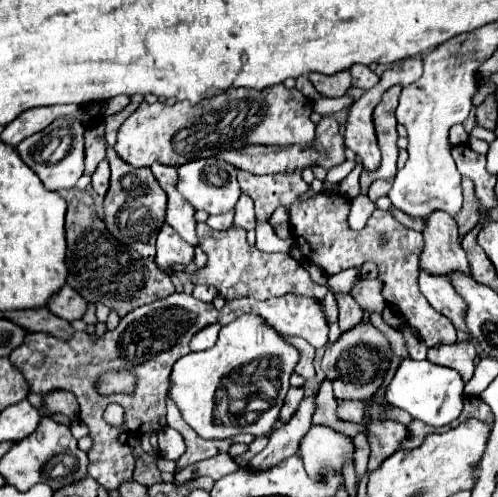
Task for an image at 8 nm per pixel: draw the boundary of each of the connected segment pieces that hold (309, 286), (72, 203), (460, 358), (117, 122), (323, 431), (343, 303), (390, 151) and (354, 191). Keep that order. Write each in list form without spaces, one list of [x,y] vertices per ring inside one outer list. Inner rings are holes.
[[[198,224],[198,238],[200,248],[208,254],[208,264],[192,274],[194,284],[210,284],[216,286],[218,292],[226,298],[244,298],[252,296],[258,300],[268,300],[272,296],[284,296],[284,294],[298,294],[298,296],[312,296],[316,300],[322,300],[328,292],[326,286],[320,286],[312,282],[308,270],[296,262],[290,254],[268,254],[258,250],[256,246],[250,246],[246,242],[246,234],[242,228],[232,226],[228,230],[212,230],[208,224]]]
[[[58,190],[68,202],[66,212],[66,240],[68,240],[68,286],[92,304],[106,304],[120,318],[138,306],[166,298],[176,292],[172,278],[156,266],[156,262],[142,258],[134,248],[114,240],[104,220],[96,214],[94,200],[86,190]]]
[[[456,342],[454,346],[438,346],[436,350],[428,350],[428,360],[440,366],[456,368],[464,382],[468,382],[474,374],[474,358],[476,350],[472,342]]]
[[[130,102],[122,112],[116,112],[116,114],[112,114],[112,116],[106,118],[106,142],[108,142],[108,146],[114,146],[114,144],[116,144],[118,128],[122,126],[122,122],[124,122],[136,108],[138,108],[138,104]]]
[[[312,426],[300,444],[300,456],[306,472],[316,478],[326,468],[342,470],[344,462],[354,456],[354,444],[328,426]]]
[[[338,292],[338,294],[336,294],[336,300],[338,300],[338,308],[340,308],[338,324],[340,324],[342,332],[344,332],[344,330],[350,330],[352,326],[356,326],[356,324],[362,320],[364,312],[362,312],[360,304],[358,304],[350,294]]]
[[[396,84],[392,88],[388,88],[380,100],[380,104],[374,108],[372,114],[372,122],[374,122],[374,130],[376,130],[376,138],[378,138],[378,146],[382,150],[382,164],[378,170],[362,172],[362,178],[382,178],[382,180],[392,180],[396,176],[396,160],[398,160],[398,132],[396,132],[396,106],[398,106],[398,98],[400,98],[402,86]]]
[[[356,164],[355,168],[340,182],[340,193],[348,199],[354,199],[360,193],[360,175],[363,165]]]

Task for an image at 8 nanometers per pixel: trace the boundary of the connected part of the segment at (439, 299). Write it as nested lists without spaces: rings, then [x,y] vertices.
[[[422,270],[420,272],[420,290],[428,298],[432,308],[436,312],[444,314],[456,326],[456,330],[470,334],[470,330],[464,322],[464,314],[468,310],[468,304],[456,294],[452,280],[448,276],[432,276]]]

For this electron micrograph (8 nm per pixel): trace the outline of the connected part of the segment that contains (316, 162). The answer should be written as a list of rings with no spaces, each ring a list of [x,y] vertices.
[[[324,116],[318,124],[316,124],[316,138],[314,142],[308,146],[262,146],[262,144],[254,144],[254,146],[242,146],[238,150],[226,150],[220,152],[218,158],[230,162],[232,166],[236,166],[238,170],[246,170],[250,174],[280,174],[280,172],[294,172],[294,170],[304,170],[304,168],[314,168],[314,166],[322,166],[326,170],[342,164],[344,158],[344,138],[338,130],[338,122],[332,116]]]

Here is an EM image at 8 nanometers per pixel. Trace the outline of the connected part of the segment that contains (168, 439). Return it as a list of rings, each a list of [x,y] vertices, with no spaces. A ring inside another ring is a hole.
[[[164,428],[158,432],[158,450],[160,450],[160,456],[178,460],[184,454],[184,440],[174,428]]]

